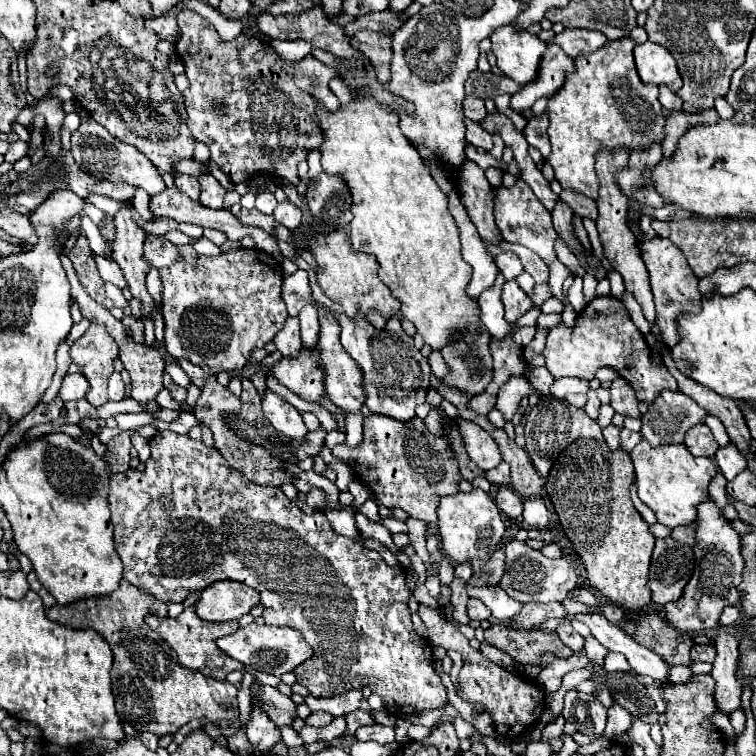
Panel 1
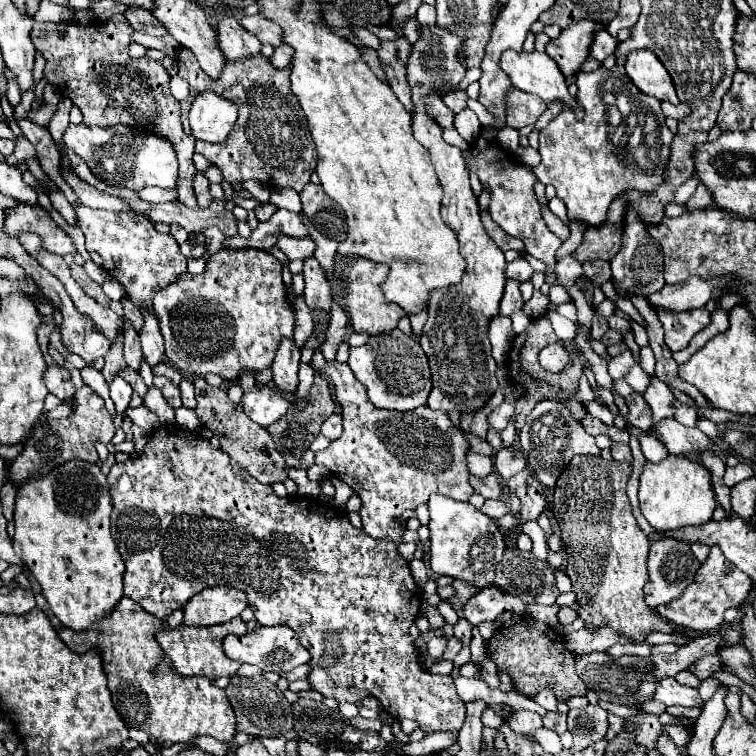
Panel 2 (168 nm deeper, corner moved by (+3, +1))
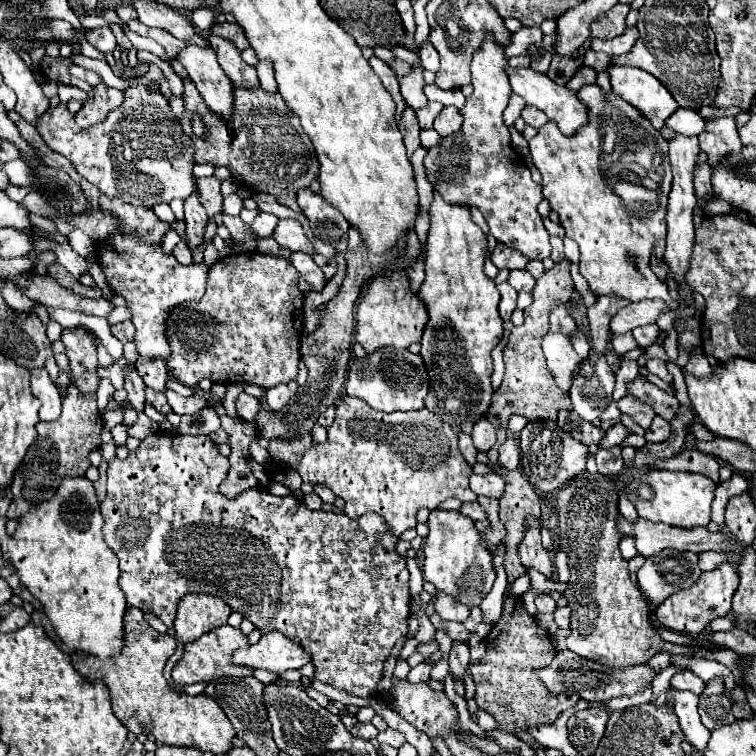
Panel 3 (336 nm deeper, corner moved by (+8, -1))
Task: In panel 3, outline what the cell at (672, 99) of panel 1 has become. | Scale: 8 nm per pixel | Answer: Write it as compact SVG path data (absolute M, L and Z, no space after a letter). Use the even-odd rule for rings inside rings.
M682 107L666 121L666 125L672 131L686 135L686 137L700 135L706 129L706 121L694 109L682 109Z

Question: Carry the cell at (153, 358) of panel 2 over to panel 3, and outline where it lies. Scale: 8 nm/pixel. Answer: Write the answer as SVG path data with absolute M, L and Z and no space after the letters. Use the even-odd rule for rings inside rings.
M138 357L136 369L150 389L154 389L154 391L166 389L168 369L166 369L166 363L162 359L142 359L142 357Z

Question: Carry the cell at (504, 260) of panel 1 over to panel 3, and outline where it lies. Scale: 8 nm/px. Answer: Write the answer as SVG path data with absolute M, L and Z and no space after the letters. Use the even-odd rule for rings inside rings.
M514 269L514 271L510 271L510 279L508 279L508 283L510 283L516 291L532 293L536 279L534 279L526 269Z

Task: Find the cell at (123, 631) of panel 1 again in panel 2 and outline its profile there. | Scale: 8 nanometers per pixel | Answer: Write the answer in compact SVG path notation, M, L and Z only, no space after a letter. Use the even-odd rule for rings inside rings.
M123 595L117 607L111 609L99 625L85 631L59 627L57 635L75 653L85 653L91 647L101 651L115 709L127 727L143 729L163 743L187 743L197 735L231 741L237 729L235 713L225 691L215 687L207 677L183 677L175 673L171 659L155 639L159 629L163 629L163 621L151 617L141 605L135 605L135 601Z

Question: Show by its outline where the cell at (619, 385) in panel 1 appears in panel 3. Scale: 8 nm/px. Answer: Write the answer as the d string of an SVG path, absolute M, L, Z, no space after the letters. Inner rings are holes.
M628 395L618 401L618 409L620 409L620 413L630 415L630 417L632 417L640 427L644 427L644 429L650 427L652 419L654 419L654 415L656 415L656 413L650 409L650 405L642 403L642 401L634 399L634 397L628 397Z

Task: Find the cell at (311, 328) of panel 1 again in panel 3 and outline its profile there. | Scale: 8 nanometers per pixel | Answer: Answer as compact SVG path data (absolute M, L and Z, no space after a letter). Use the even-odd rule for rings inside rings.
M344 395L336 407L336 419L328 427L328 439L324 443L312 443L298 461L296 471L304 483L318 483L328 487L334 495L342 497L346 503L346 515L356 519L364 513L378 513L384 517L394 535L416 527L416 513L422 507L430 511L436 509L444 499L456 497L460 501L476 501L474 491L468 487L468 477L472 475L470 465L458 451L458 435L448 423L442 423L426 407L422 411L410 413L378 413L368 407L366 401L358 397Z

